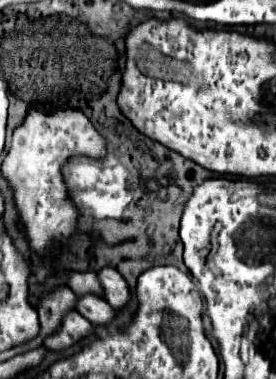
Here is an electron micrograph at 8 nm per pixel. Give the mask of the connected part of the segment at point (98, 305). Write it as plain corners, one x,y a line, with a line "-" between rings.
85,295
77,303
77,311
95,325
109,325
109,323
113,323
113,319
117,315
115,309
105,299
99,299
95,295

